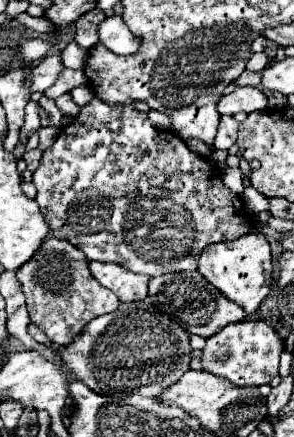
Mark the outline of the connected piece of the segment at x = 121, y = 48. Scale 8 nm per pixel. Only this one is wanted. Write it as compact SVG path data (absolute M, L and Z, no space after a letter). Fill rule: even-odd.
M112 16L100 22L98 36L100 44L114 54L134 54L140 46L140 40L134 34L130 34L120 16Z

